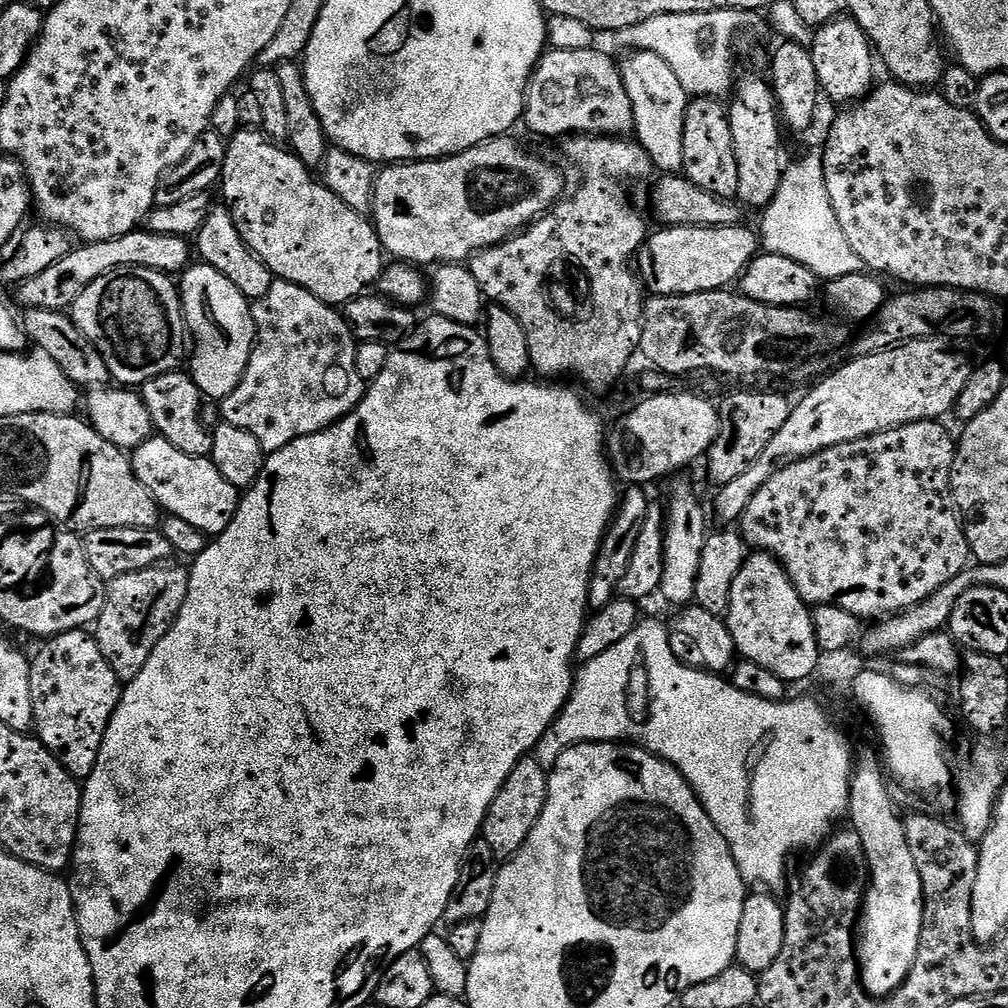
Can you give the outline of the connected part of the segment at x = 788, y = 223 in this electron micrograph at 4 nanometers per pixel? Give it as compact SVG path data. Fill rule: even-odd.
M819 151L808 152L801 160L785 167L778 194L774 194L761 216L764 217L760 220L758 235L764 252L794 258L794 262L806 266L806 270L814 270L824 282L862 270L858 254L854 254L846 234L842 234L842 226L838 226L834 206L830 206L824 181L824 157Z

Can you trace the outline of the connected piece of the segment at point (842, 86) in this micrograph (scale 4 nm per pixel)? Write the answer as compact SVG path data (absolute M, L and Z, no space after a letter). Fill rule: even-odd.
M851 15L839 16L815 29L812 32L810 47L814 58L814 70L818 70L820 90L827 99L829 96L834 103L840 104L839 106L848 106L865 99L872 91L874 49L862 26L858 26L858 22L852 19Z

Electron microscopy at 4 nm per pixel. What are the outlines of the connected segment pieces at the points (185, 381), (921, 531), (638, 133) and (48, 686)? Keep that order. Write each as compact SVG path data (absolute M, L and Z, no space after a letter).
M187 371L167 372L142 386L144 405L152 418L153 429L165 440L170 441L182 454L211 457L214 438L213 429L204 425L196 407L202 403L198 386Z
M935 420L914 422L901 428L891 428L890 430L879 432L873 436L858 438L854 442L842 442L838 446L830 446L810 458L802 458L801 460L796 460L793 464L785 464L777 468L776 473L770 478L770 482L766 482L762 486L762 490L758 490L758 494L754 494L754 498L750 498L750 506L746 506L743 516L741 516L738 521L738 531L740 535L744 537L744 543L748 545L749 549L770 553L772 557L784 567L784 572L791 578L792 584L798 590L798 594L804 599L804 603L809 606L833 604L836 607L841 607L842 610L849 611L852 615L858 616L860 620L864 622L879 622L887 617L896 615L897 612L905 612L908 608L918 606L926 598L930 598L930 594L934 594L934 590L942 590L942 586L946 586L946 582L958 578L958 574L962 574L970 564L970 553L968 551L968 539L964 533L964 522L960 518L956 506L956 499L952 496L952 467L954 466L954 458L956 457L957 441L942 425L943 423Z
M633 51L629 56L632 57L622 64L622 71L626 94L630 94L630 106L634 110L634 139L646 150L653 169L664 174L679 173L684 167L682 134L689 94L658 54Z
M84 630L62 632L51 637L40 648L40 653L31 657L30 694L34 702L34 732L38 739L47 746L66 771L76 777L77 781L87 780L98 762L102 750L104 735L110 718L120 704L122 681L114 674L110 662L100 653L95 635Z

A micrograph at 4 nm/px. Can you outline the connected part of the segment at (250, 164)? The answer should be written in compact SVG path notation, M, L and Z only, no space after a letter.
M263 131L236 132L227 141L226 162L222 177L223 203L232 212L238 234L270 266L273 277L294 282L302 290L310 290L314 298L333 306L349 304L356 296L365 295L368 288L377 283L386 267L386 253L375 223L365 213L350 210L338 194L314 177L313 169L307 168L283 143L270 139Z

